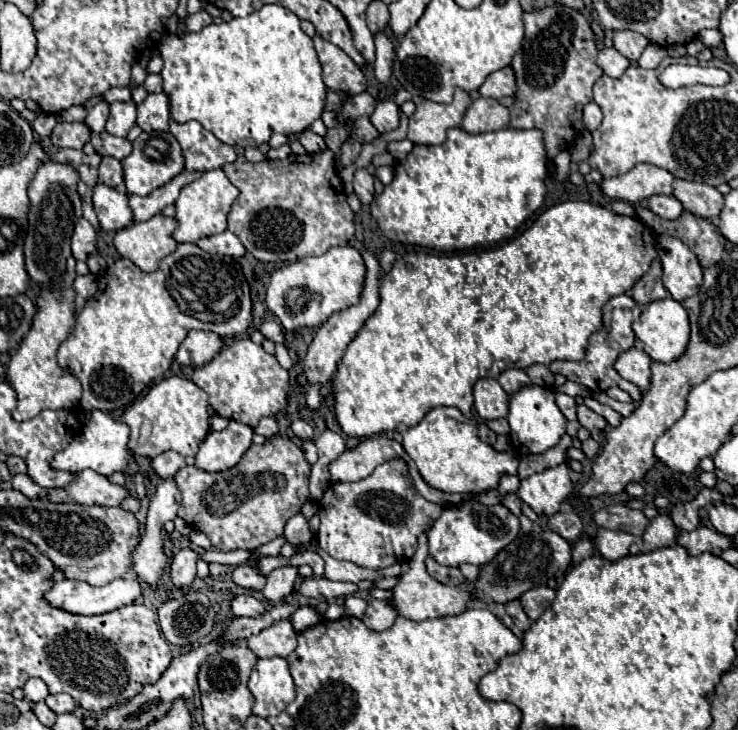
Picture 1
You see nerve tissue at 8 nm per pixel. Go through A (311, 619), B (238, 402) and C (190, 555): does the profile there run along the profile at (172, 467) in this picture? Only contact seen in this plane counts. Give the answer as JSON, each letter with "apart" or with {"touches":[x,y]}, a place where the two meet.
{"A":"apart","B":"apart","C":"apart"}

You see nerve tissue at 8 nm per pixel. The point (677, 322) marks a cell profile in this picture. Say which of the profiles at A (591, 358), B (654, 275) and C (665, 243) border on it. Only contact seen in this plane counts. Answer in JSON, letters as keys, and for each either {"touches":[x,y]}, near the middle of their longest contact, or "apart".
{"A":{"touches":[632,328]},"B":{"touches":[655,300]},"C":{"touches":[675,299]}}

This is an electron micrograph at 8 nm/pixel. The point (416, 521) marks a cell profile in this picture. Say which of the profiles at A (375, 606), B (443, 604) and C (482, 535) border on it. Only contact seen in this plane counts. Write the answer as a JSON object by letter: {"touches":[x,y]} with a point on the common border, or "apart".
{"A":"apart","B":{"touches":[416,547]},"C":{"touches":[436,520]}}

